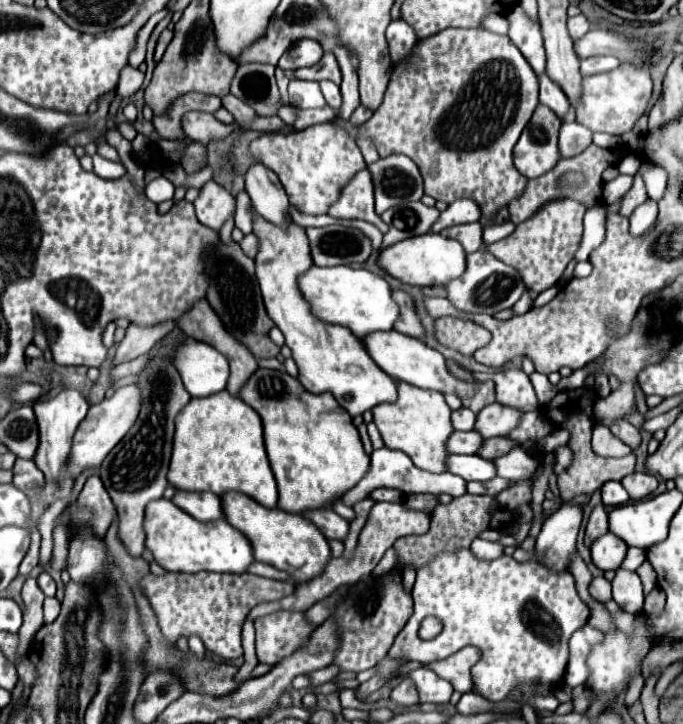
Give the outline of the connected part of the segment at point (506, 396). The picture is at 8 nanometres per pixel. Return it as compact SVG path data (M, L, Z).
M503 368L491 374L491 380L495 382L499 404L515 406L525 412L539 408L531 380L521 368Z

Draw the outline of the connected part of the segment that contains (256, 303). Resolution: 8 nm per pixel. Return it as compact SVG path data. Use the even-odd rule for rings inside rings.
M217 242L215 246L209 246L203 252L203 262L205 262L205 272L209 274L209 288L207 288L207 300L211 308L217 312L221 318L223 326L227 332L247 346L247 350L257 358L275 358L279 354L279 346L275 346L269 338L269 330L275 326L273 320L267 316L263 298L259 292L257 276L255 276L255 262L243 254L237 242L225 244Z

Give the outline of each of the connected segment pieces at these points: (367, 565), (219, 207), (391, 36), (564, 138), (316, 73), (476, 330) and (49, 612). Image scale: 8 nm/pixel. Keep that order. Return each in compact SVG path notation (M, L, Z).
M377 502L369 516L367 522L359 534L359 542L357 548L353 552L353 556L347 558L333 558L327 566L327 574L323 574L323 578L315 578L315 582L307 582L307 586L297 586L295 594L291 594L291 598L283 598L283 602L265 602L255 606L249 612L249 620L255 622L267 614L279 612L279 610L289 610L289 612L305 612L307 608L311 608L315 602L319 602L319 598L327 598L331 596L339 586L347 586L351 582L357 582L359 578L367 576L373 572L373 568L379 564L379 560L383 558L385 550L391 548L395 544L397 538L401 536L409 536L409 534L423 534L429 530L429 514L423 510L411 510L407 508L403 502Z
M209 180L197 200L193 202L197 218L201 224L209 226L211 230L219 230L223 226L223 222L231 216L231 212L235 210L235 198L229 194L227 188L219 186L217 182Z
M403 18L391 20L385 36L387 36L389 54L391 54L391 58L393 58L393 64L397 64L399 60L407 58L407 56L411 54L413 46L417 44L417 36L415 36L413 28L411 28Z
M571 122L571 124L561 126L559 152L563 158L571 158L575 154L581 154L591 144L593 144L593 132L587 126L583 126L579 122Z
M327 52L321 58L321 62L317 62L315 66L295 70L293 78L297 78L297 80L315 80L315 82L319 82L319 80L331 80L335 84L341 84L341 70L339 70L335 54Z
M445 316L435 322L435 336L443 346L455 348L467 356L473 356L491 340L491 332L487 332L483 326L453 316Z
M45 598L43 603L44 623L51 624L59 616L59 600L57 598Z

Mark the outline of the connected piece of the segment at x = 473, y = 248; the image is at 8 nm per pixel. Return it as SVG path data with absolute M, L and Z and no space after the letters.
M471 222L471 224L457 224L457 226L449 226L445 230L441 230L443 236L447 238L455 238L457 242L463 244L465 252L471 254L471 252L477 252L481 250L483 246L483 240L481 240L481 224L479 222Z

